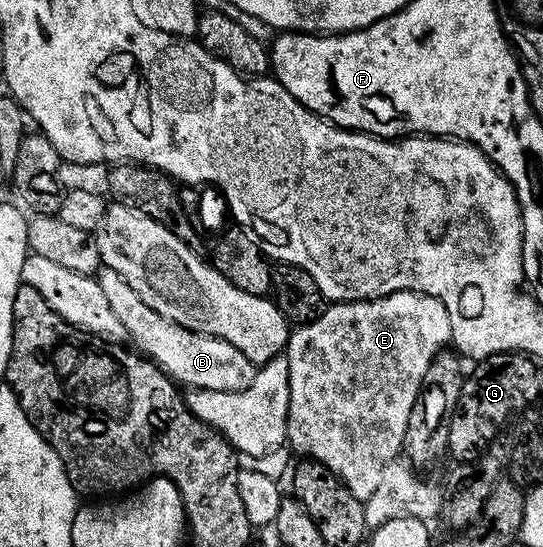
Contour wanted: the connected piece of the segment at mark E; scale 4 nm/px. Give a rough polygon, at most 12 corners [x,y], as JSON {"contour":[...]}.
{"contour":[[423,292],[295,327],[286,439],[368,502],[452,340]]}

